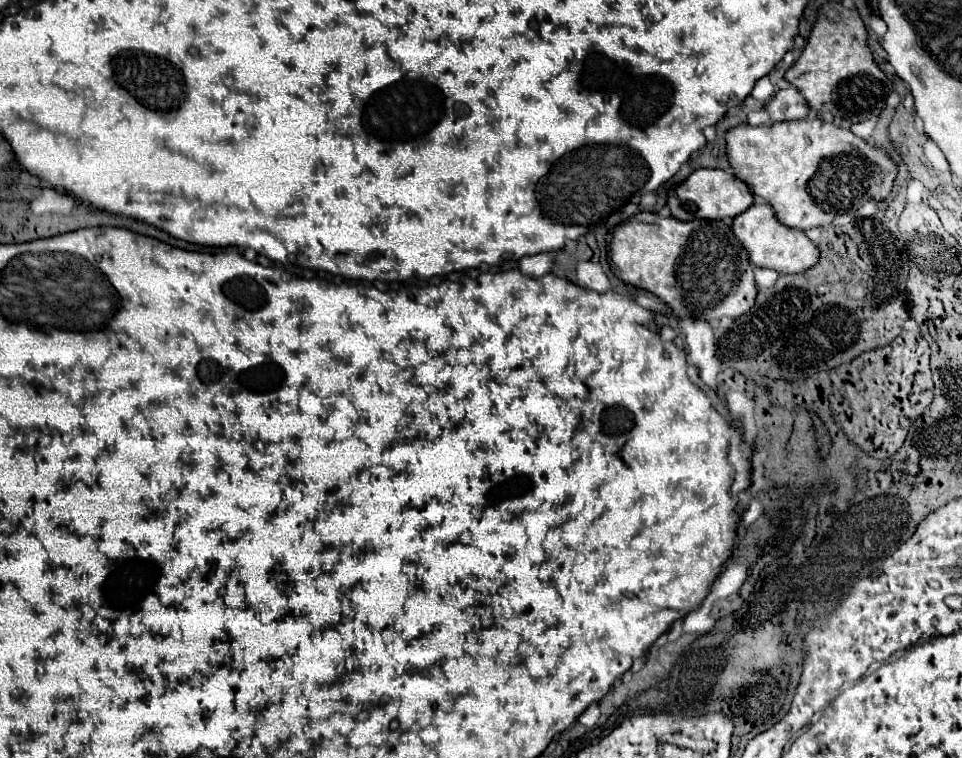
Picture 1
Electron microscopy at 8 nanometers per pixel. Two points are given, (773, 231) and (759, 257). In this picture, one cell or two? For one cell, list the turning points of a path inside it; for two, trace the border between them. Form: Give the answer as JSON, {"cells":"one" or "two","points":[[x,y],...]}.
{"cells":"one","points":[[759,243]]}

